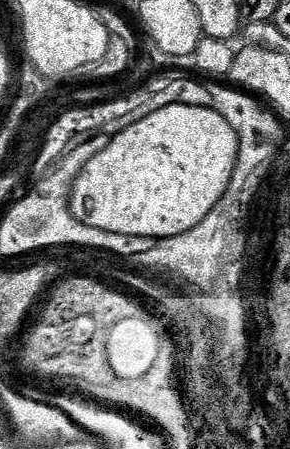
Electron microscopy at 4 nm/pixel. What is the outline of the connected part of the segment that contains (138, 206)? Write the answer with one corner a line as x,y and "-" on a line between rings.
171,104
166,108
159,109
149,117
144,117
141,121
135,121
123,130
112,136
107,145
107,149
99,151
95,157
91,157
85,163
85,168
79,173
79,177
73,180
73,186
69,193
69,208
71,213
83,225
91,225
91,229
99,229
107,233
119,233
130,235
131,237
170,239
176,235
187,233
199,225
199,221
206,219
215,208
222,202
225,190
230,190
233,182
233,171
237,167
237,134
231,125
227,125
225,118
212,107
196,107
195,105

